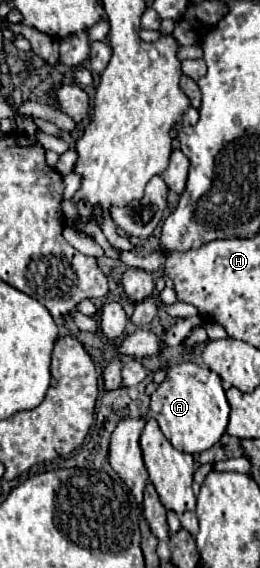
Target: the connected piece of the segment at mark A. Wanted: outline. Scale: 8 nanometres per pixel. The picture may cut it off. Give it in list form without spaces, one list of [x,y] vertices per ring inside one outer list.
[[[182,362],[168,368],[168,378],[150,396],[148,417],[154,418],[167,440],[182,452],[200,454],[212,448],[226,432],[230,405],[221,378],[212,370]]]

